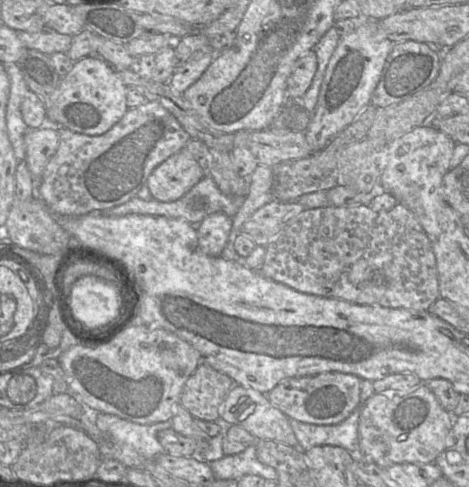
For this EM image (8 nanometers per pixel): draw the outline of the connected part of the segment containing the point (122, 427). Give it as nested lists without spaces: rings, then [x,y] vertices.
[[[107,413],[96,414],[96,426],[103,437],[99,441],[102,459],[114,459],[121,462],[126,468],[140,467],[147,461],[155,460],[157,456],[165,453],[157,439],[157,433],[172,427],[172,421],[167,420],[153,424],[138,424]]]

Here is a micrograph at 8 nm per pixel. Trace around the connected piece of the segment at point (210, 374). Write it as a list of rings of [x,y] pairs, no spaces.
[[[200,363],[186,380],[179,403],[194,417],[217,420],[234,381],[206,363]]]

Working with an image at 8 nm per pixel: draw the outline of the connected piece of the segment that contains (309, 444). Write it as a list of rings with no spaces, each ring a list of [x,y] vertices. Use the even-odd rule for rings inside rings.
[[[361,380],[359,405],[345,420],[335,425],[314,425],[290,419],[298,447],[308,451],[315,446],[331,445],[342,447],[350,453],[359,453],[359,418],[365,402],[374,393],[373,381]]]

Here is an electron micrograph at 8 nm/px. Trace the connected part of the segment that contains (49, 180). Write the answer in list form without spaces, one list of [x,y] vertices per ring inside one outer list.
[[[157,101],[130,108],[106,133],[89,136],[59,127],[59,146],[37,181],[37,196],[56,216],[102,212],[136,196],[152,171],[185,148],[190,135]]]

